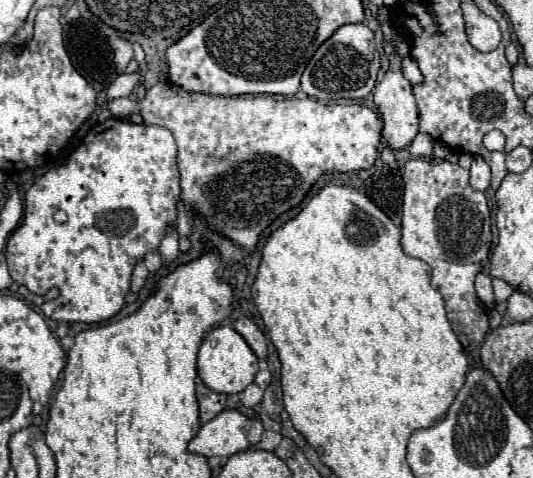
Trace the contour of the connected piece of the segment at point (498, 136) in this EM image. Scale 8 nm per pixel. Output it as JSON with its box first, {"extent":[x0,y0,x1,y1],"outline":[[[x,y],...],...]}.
{"extent":[483,130,504,152],"outline":[[[492,130],[484,136],[483,144],[489,151],[504,152],[504,135],[499,130]]]}

